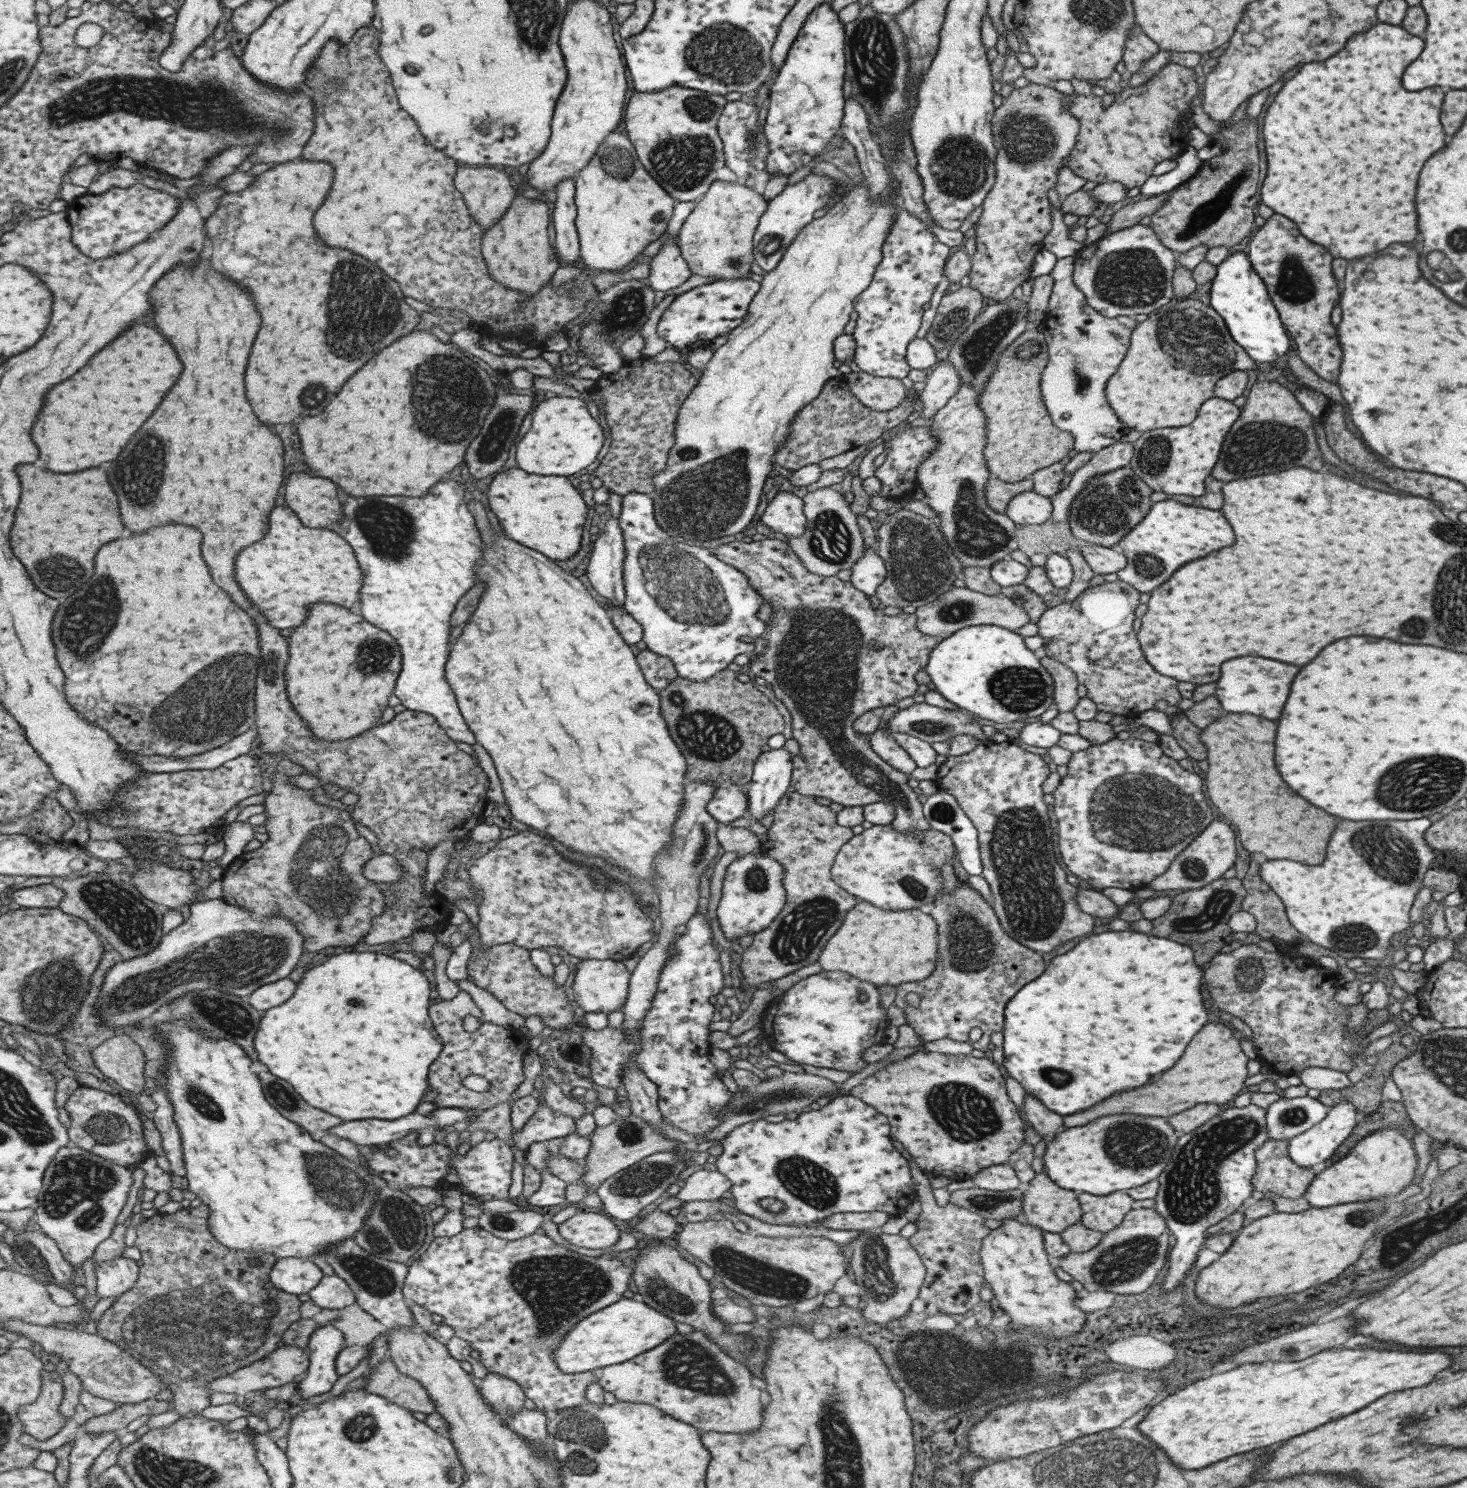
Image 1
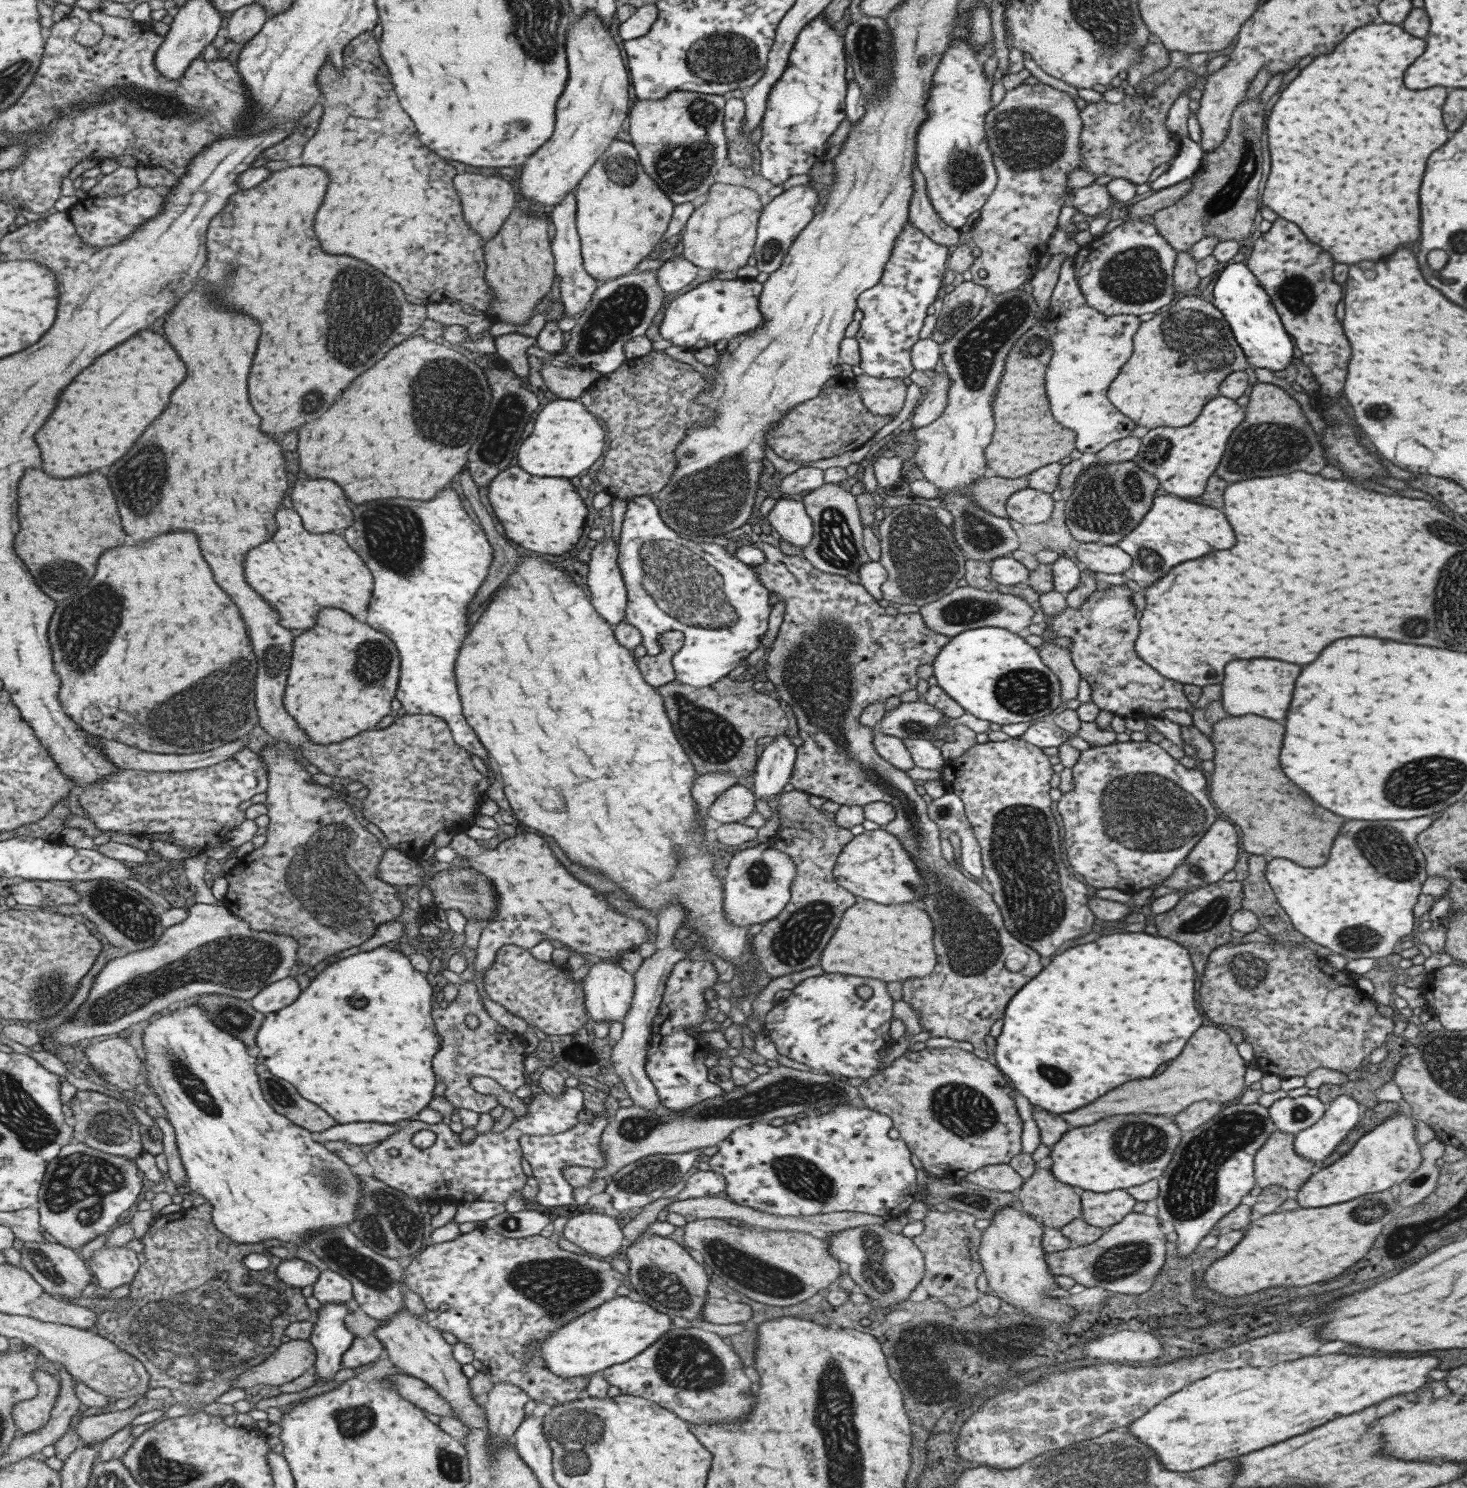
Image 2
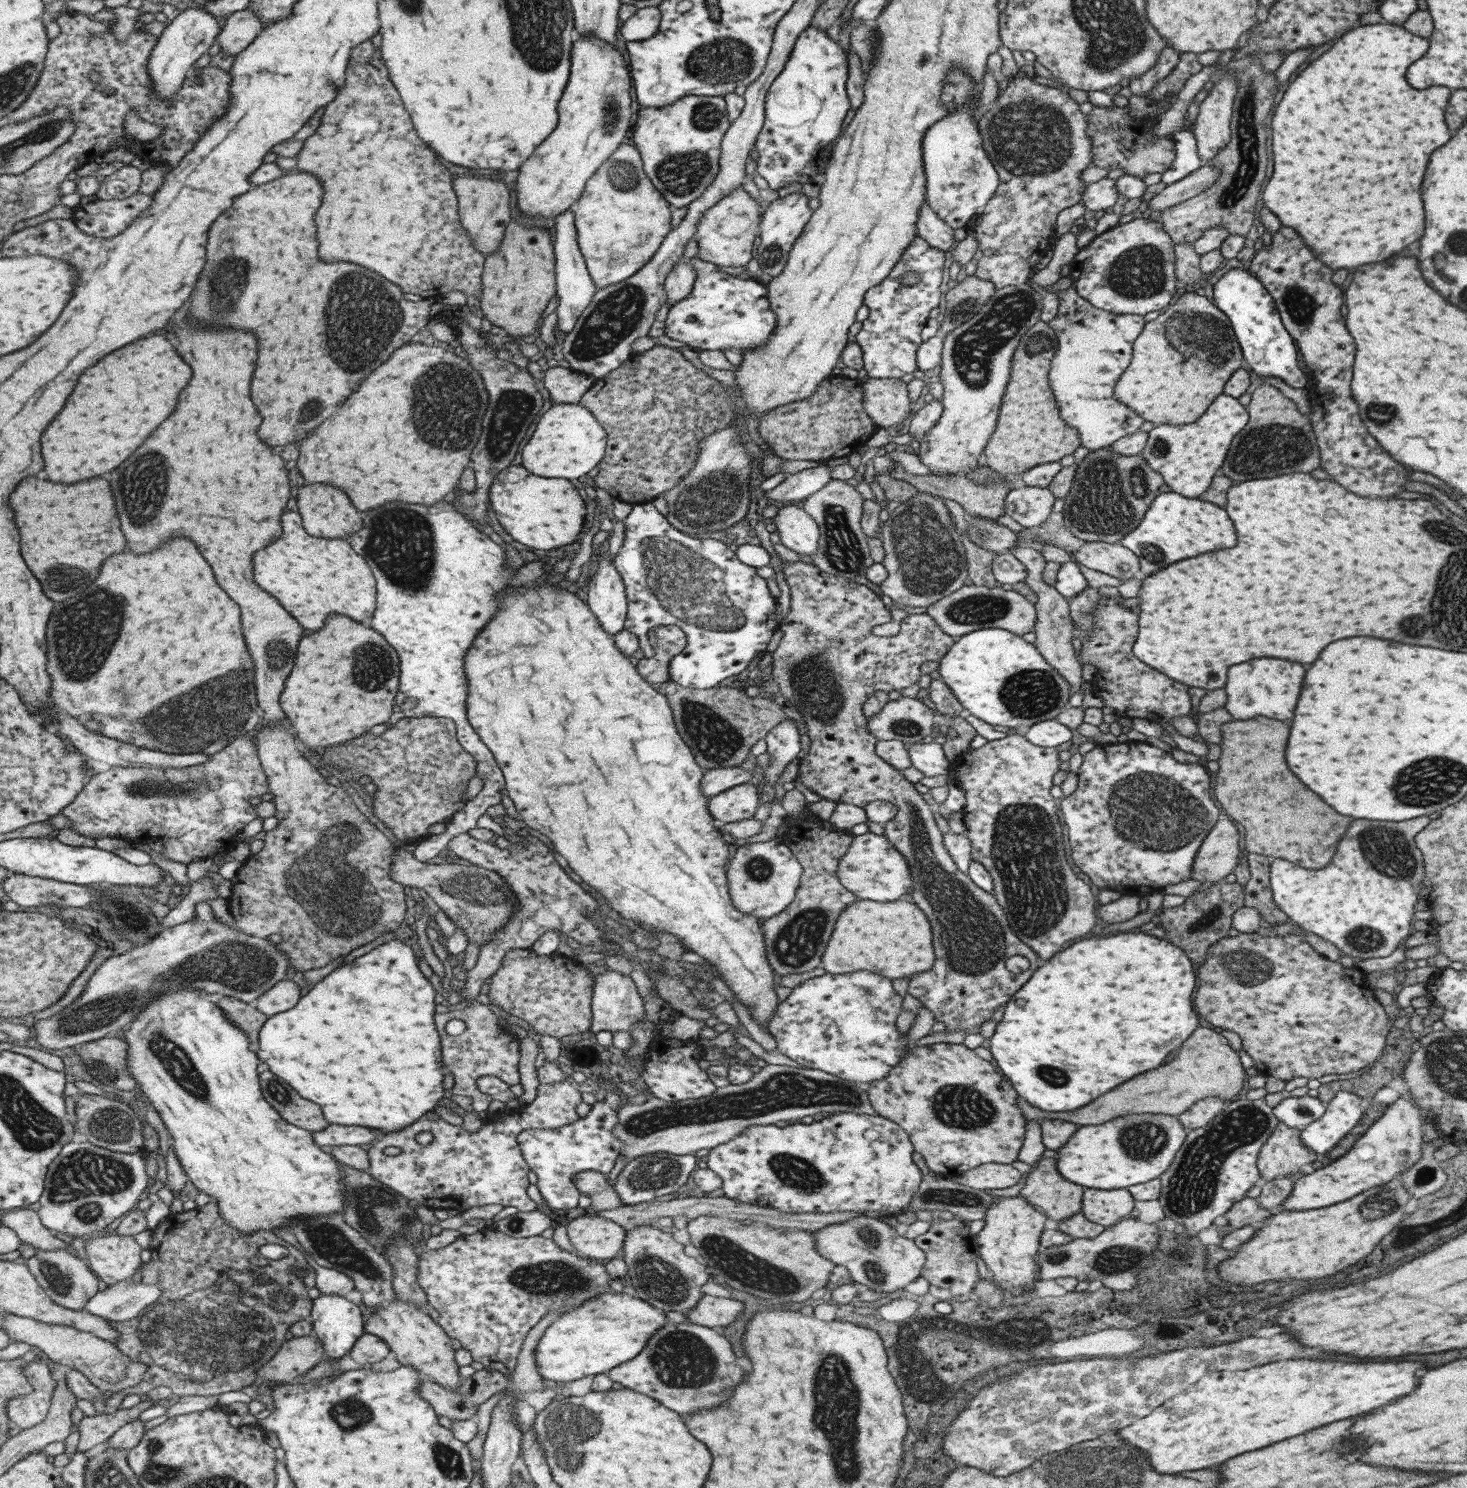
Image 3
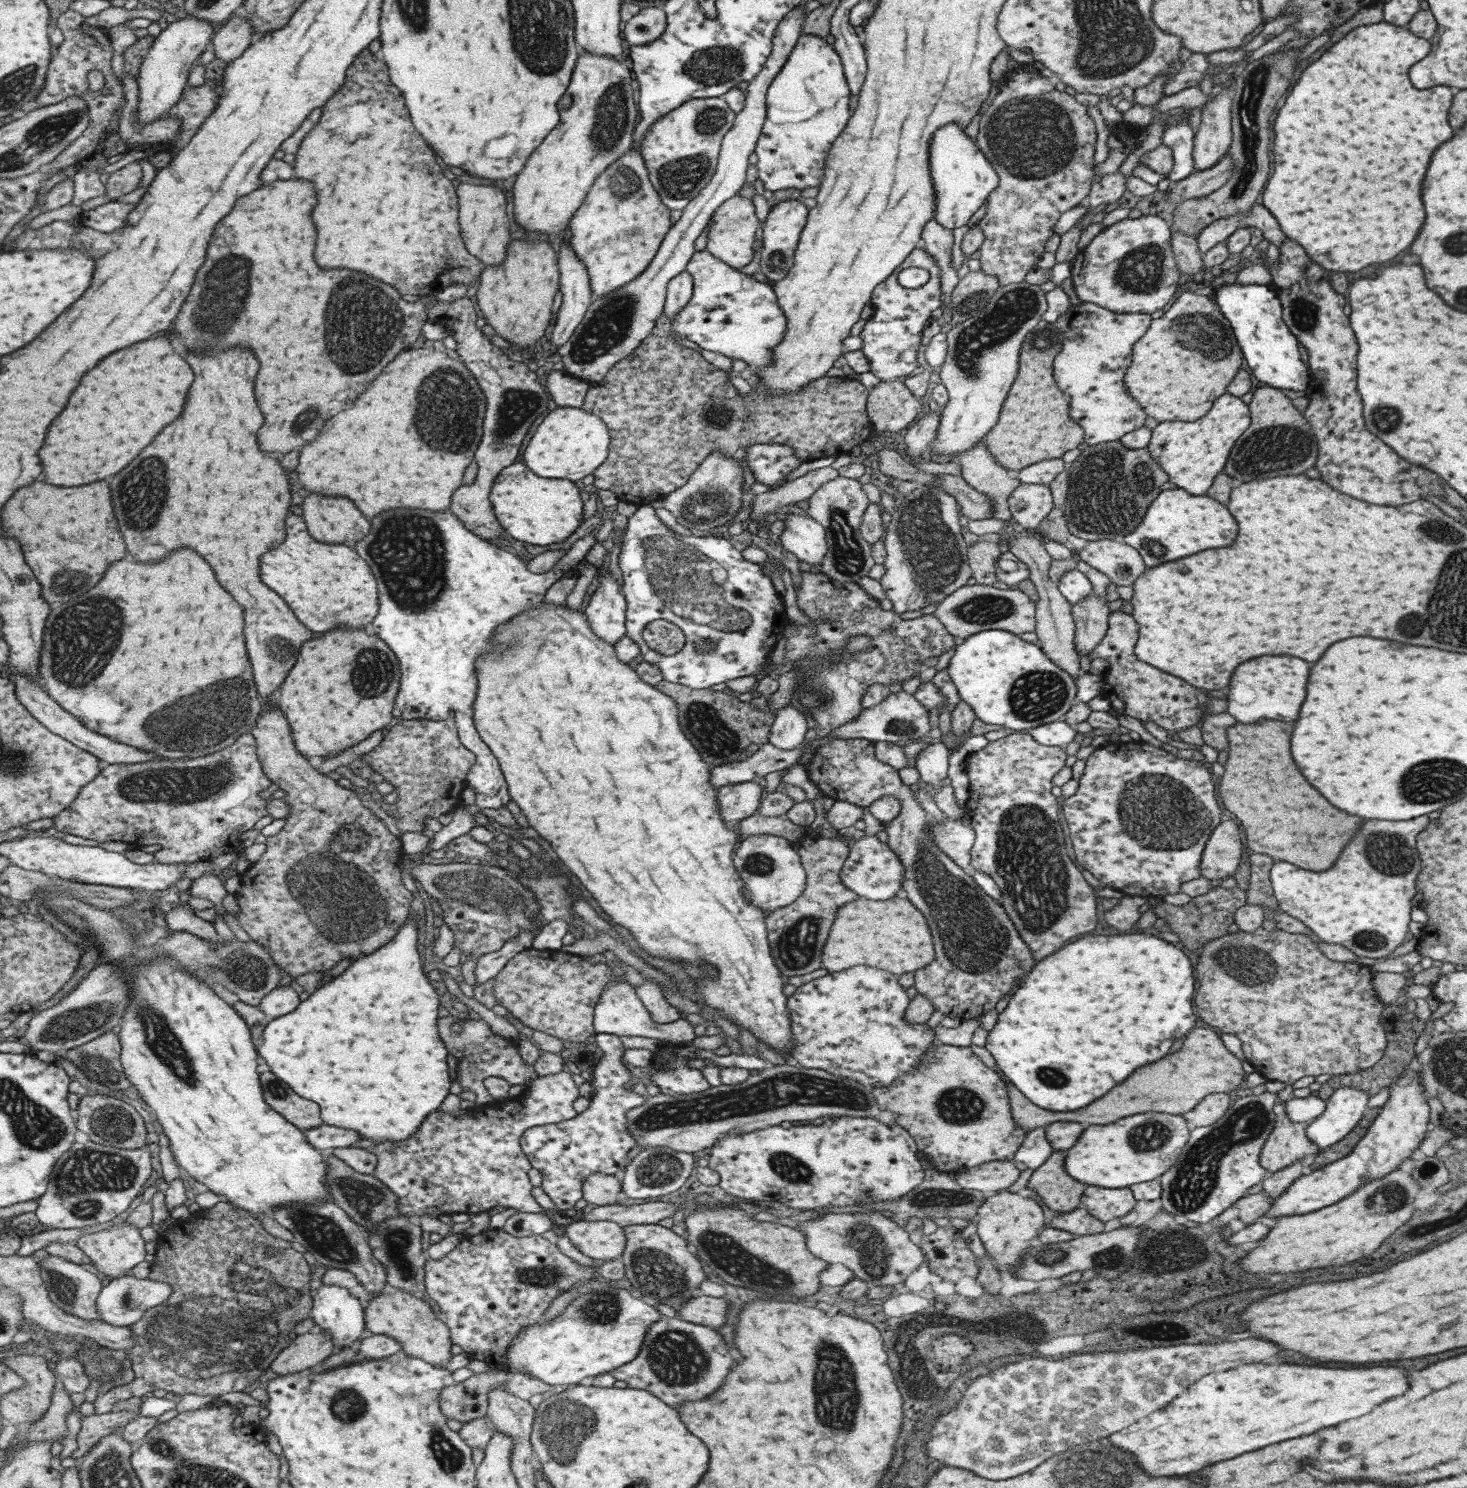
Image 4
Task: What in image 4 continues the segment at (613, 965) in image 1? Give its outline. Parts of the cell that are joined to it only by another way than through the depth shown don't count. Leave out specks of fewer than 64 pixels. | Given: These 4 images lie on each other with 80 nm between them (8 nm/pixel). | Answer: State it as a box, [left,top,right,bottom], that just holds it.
[592,981,696,1044]

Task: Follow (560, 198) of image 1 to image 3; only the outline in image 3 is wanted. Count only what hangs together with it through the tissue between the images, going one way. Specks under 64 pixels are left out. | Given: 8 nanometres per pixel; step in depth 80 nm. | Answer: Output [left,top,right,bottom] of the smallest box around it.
[552,209,596,336]

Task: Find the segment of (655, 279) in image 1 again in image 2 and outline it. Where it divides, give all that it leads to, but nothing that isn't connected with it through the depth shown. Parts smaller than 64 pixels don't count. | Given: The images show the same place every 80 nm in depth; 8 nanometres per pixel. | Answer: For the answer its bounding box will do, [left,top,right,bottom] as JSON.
[654,257,697,294]

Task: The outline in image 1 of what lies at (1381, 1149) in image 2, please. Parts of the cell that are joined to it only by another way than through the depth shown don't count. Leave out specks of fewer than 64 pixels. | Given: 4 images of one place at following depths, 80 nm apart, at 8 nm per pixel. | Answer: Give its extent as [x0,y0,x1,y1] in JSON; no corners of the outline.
[1302,1129,1416,1208]

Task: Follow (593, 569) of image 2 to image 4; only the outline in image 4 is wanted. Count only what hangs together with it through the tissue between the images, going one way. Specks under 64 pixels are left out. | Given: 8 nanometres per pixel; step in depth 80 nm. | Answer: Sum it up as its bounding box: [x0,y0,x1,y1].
[584,572,626,645]

